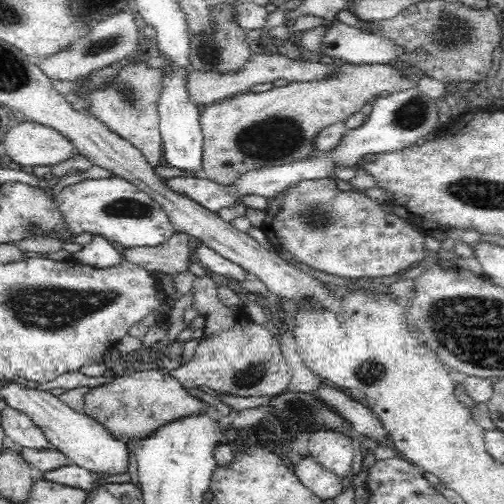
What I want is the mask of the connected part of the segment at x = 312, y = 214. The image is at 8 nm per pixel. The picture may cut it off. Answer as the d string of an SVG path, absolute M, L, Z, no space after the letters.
M337 176L326 178L306 178L266 196L266 216L261 228L271 246L281 247L305 268L312 268L329 275L352 278L376 278L407 274L409 269L419 265L425 254L422 229L405 221L394 213L385 213L379 205L364 195L361 190L338 189Z

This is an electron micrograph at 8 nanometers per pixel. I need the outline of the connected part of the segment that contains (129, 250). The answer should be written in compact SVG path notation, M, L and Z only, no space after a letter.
M179 231L168 242L157 247L124 246L124 248L114 251L116 251L120 260L136 264L144 268L149 274L171 276L187 271L186 263L189 260L188 240L190 240L190 235Z

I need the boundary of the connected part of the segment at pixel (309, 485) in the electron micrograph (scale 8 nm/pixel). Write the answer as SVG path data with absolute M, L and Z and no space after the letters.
M312 458L298 459L295 476L298 481L321 501L333 499L344 492L342 478L313 461Z

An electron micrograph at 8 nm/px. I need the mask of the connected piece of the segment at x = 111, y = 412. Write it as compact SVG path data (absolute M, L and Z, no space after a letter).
M159 368L156 371L136 369L135 373L116 377L112 382L100 386L90 386L90 390L86 390L86 394L84 394L82 412L96 419L108 432L112 433L115 439L125 436L133 441L137 438L144 438L148 432L152 432L162 422L168 422L170 418L198 412L202 404L201 401L187 394L185 389L164 371L166 370Z

